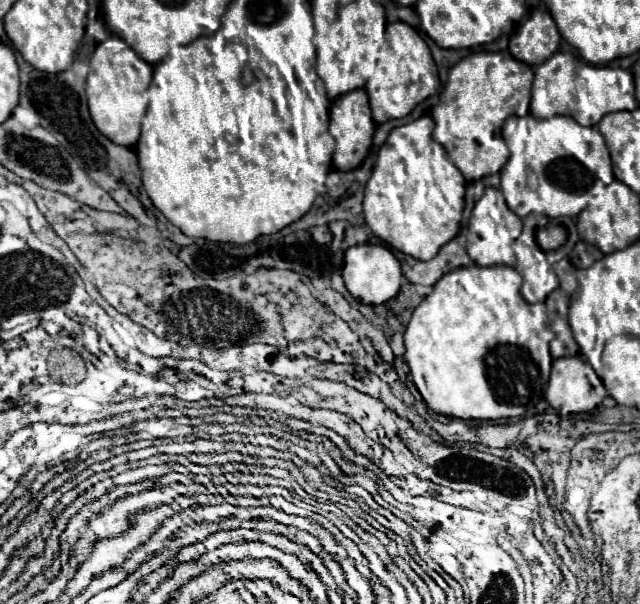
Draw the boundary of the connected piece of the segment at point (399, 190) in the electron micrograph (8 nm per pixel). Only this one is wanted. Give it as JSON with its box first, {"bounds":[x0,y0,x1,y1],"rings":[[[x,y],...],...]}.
{"bounds":[363,115,465,261],"rings":[[[425,115],[389,133],[379,149],[379,159],[365,185],[363,199],[365,223],[373,235],[421,261],[435,257],[435,253],[459,233],[465,205],[465,179],[451,163],[443,145],[431,137],[433,127],[433,119]]]}

